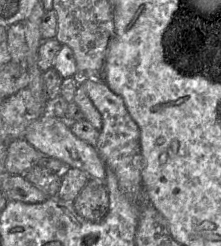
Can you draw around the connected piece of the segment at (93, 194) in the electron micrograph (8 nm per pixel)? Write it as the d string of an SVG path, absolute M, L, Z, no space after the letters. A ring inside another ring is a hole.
M90 178L73 201L78 215L91 222L100 222L109 210L108 191L104 181Z

